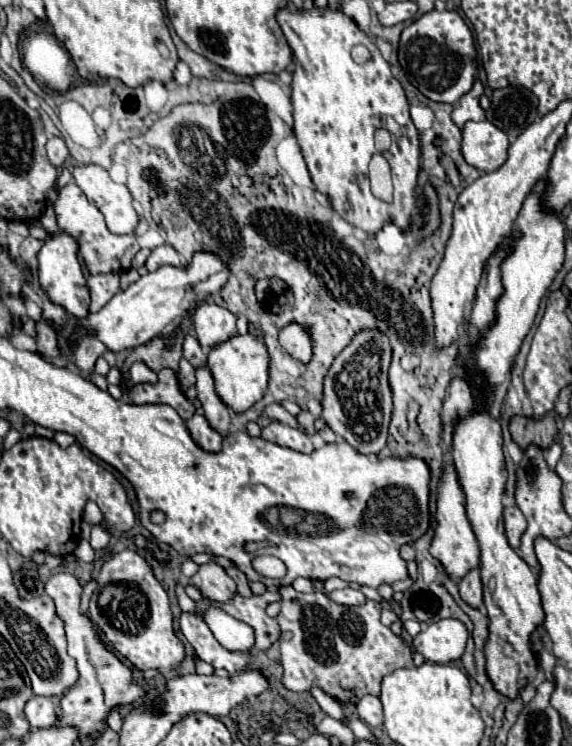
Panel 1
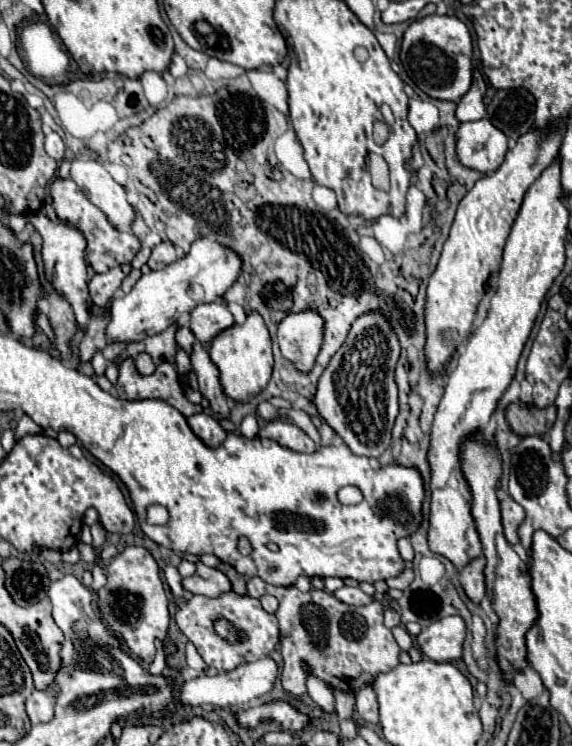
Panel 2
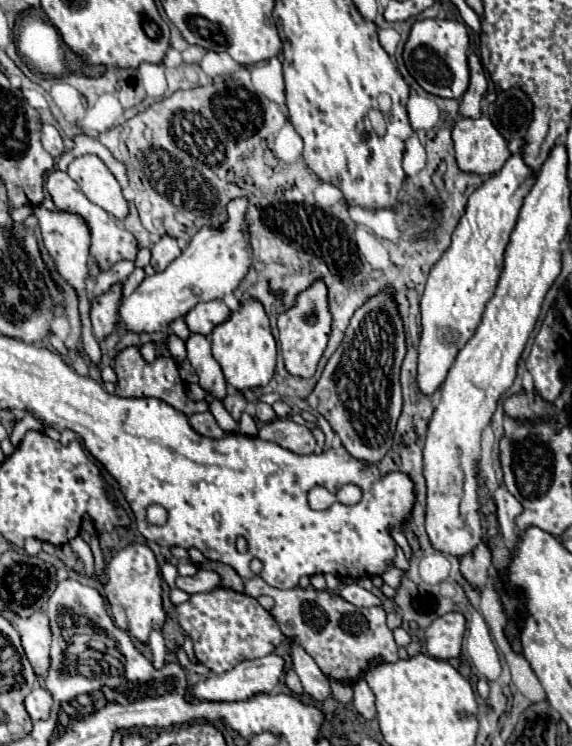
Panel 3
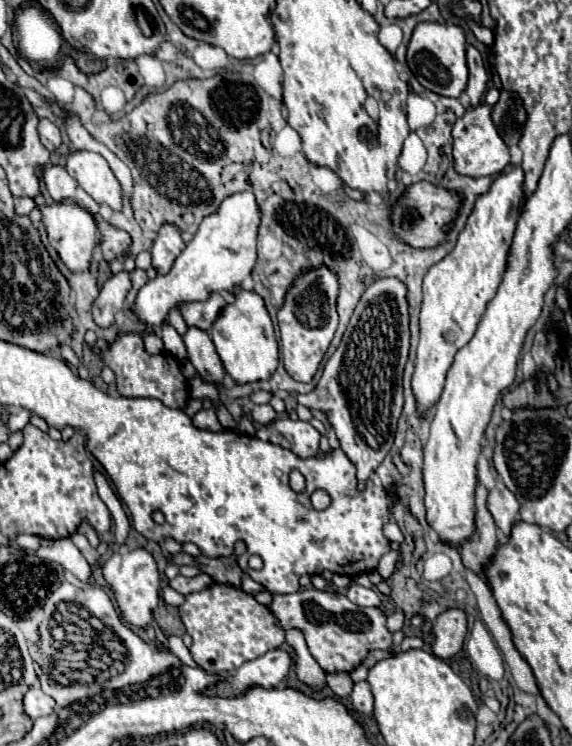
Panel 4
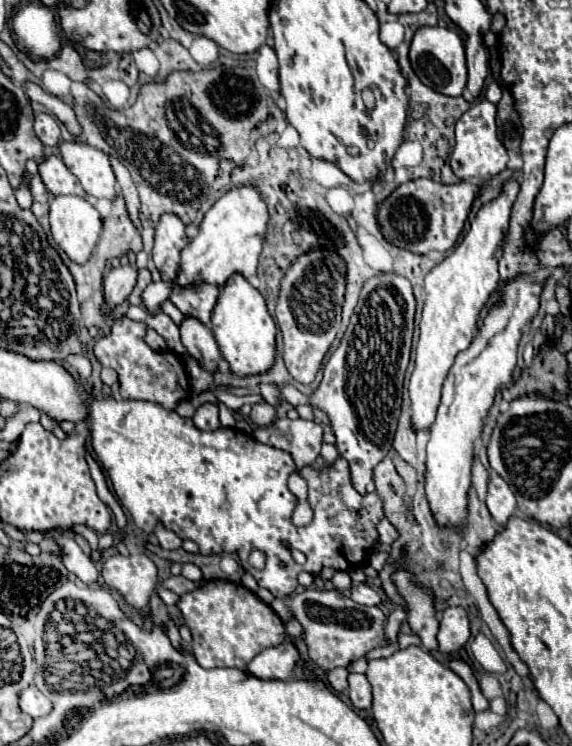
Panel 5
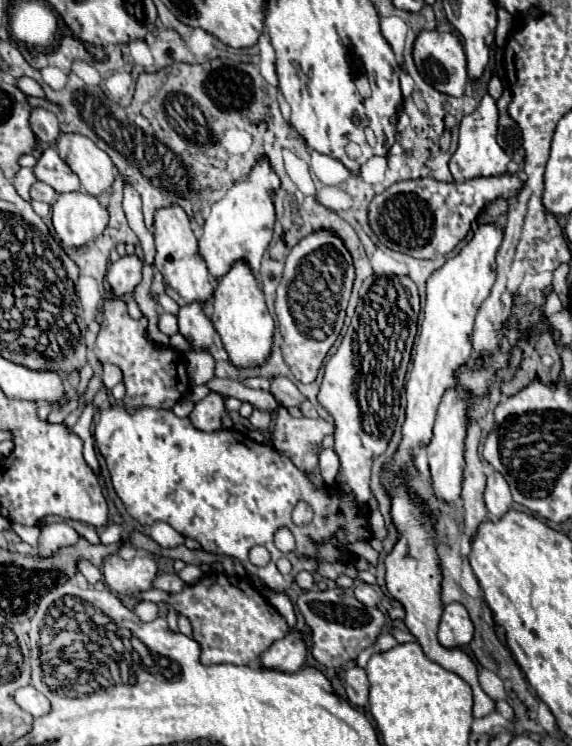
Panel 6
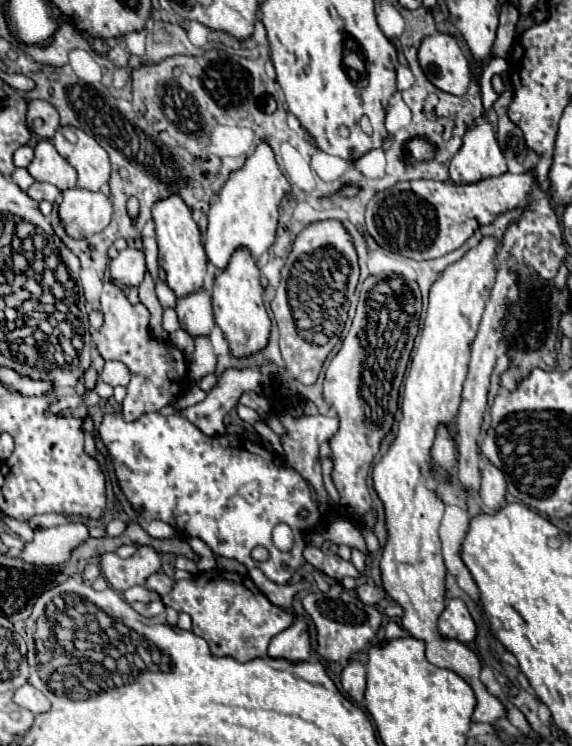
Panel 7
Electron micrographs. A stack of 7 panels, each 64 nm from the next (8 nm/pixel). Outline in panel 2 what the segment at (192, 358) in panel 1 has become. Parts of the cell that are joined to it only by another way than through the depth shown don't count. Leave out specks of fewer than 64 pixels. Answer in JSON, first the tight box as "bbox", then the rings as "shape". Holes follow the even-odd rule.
{"bbox":[176,328,196,354],"shape":[[[180,328],[180,330],[176,332],[176,342],[178,342],[178,346],[180,346],[186,354],[192,354],[192,344],[196,342],[196,338],[194,338],[194,334],[192,334],[188,328]]]}

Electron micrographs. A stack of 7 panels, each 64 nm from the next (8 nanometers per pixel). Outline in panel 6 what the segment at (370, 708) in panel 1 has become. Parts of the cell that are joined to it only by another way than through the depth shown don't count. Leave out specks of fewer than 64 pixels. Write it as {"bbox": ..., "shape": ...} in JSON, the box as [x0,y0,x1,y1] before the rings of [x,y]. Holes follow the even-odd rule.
{"bbox":[344,668,368,706],"shape":[[[346,668],[344,672],[344,688],[348,694],[348,700],[354,706],[366,706],[368,704],[368,678],[362,668]]]}

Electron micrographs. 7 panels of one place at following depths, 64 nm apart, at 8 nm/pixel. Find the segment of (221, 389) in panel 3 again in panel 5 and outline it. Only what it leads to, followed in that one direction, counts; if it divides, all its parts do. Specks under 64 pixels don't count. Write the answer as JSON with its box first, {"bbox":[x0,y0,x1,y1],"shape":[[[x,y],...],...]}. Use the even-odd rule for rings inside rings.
{"bbox":[180,318,220,374],"shape":[[[184,318],[182,326],[180,326],[180,336],[182,336],[182,344],[186,346],[188,354],[194,360],[200,360],[200,366],[204,370],[214,374],[218,370],[220,350],[218,350],[212,330],[206,328],[196,318]]]}

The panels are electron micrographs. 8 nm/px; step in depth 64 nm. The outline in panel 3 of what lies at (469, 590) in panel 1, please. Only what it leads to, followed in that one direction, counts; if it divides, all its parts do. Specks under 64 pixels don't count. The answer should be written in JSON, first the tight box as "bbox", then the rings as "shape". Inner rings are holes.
{"bbox":[460,542,492,590],"shape":[[[482,542],[472,554],[462,556],[460,560],[460,574],[470,582],[472,588],[484,590],[486,580],[488,580],[488,570],[492,564],[490,548],[486,542]]]}

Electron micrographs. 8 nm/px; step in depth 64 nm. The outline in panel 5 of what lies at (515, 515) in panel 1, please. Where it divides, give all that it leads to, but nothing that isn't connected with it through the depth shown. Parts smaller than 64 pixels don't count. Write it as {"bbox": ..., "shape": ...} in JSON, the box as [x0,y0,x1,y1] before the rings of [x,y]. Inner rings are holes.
{"bbox":[486,474,518,526],"shape":[[[492,474],[492,480],[488,484],[486,506],[492,514],[492,518],[496,520],[496,524],[500,524],[500,526],[506,526],[508,518],[518,514],[516,498],[514,498],[510,486],[498,474]]]}

